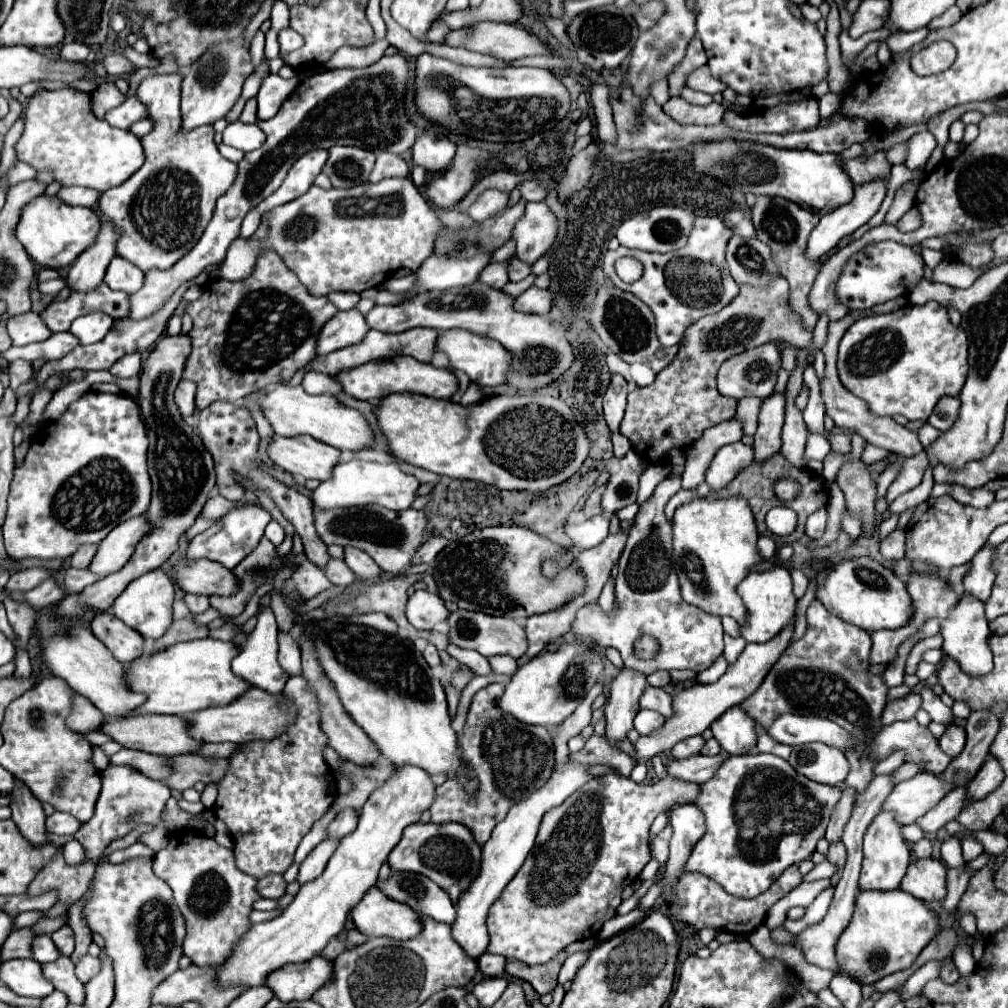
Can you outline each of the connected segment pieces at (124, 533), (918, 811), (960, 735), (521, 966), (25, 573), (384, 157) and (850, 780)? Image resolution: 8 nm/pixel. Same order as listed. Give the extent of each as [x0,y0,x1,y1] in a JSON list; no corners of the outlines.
[[89,517,149,577],[881,773,953,825],[939,721,965,759],[507,939,597,995],[5,567,51,591],[369,153,409,183],[845,755,875,793]]

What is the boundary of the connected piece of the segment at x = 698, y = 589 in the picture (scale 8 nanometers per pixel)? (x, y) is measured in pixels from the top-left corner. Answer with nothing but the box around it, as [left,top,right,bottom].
[673,497,763,623]

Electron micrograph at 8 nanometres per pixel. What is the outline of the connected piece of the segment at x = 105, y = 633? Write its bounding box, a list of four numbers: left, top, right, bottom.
[91,613,145,663]

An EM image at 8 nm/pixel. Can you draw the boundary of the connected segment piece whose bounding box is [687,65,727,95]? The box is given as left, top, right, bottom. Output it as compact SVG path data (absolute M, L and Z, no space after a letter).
M699 67L697 71L693 71L687 79L687 85L695 91L703 91L703 93L709 93L709 95L715 95L715 93L723 93L727 89L727 85L723 81L717 81L711 73L709 73L709 67Z

